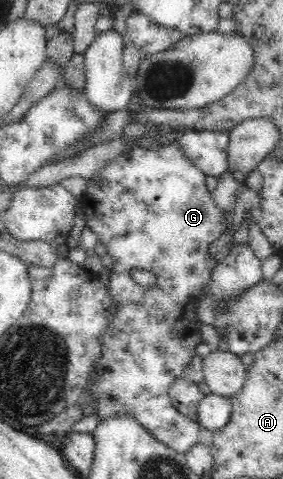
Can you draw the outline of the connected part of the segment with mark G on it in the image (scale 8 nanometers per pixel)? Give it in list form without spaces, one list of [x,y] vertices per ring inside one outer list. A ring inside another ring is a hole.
[[[175,141],[169,145],[160,145],[152,148],[142,148],[136,146],[119,156],[116,156],[110,163],[100,168],[88,181],[86,191],[83,198],[79,199],[78,203],[84,211],[85,225],[91,227],[97,235],[98,241],[106,245],[107,253],[114,259],[113,267],[110,272],[110,283],[107,284],[107,290],[110,297],[115,303],[114,317],[108,323],[108,329],[102,333],[100,344],[102,344],[102,357],[94,363],[91,372],[89,373],[88,390],[92,394],[93,400],[96,402],[95,414],[98,415],[100,421],[114,417],[114,415],[134,415],[135,419],[140,425],[143,425],[153,436],[162,442],[167,447],[175,450],[177,453],[185,454],[190,448],[198,444],[198,432],[200,425],[198,421],[194,421],[186,416],[183,416],[176,407],[170,402],[169,390],[172,383],[180,378],[183,370],[192,362],[196,355],[196,348],[198,345],[204,343],[201,335],[202,322],[198,319],[198,303],[204,297],[204,287],[209,284],[211,280],[211,271],[217,266],[214,256],[210,255],[210,243],[214,243],[216,239],[220,239],[228,229],[230,229],[231,217],[228,212],[218,207],[214,202],[212,192],[206,188],[204,175],[198,167],[190,163],[189,159],[179,150]],[[131,269],[144,269],[144,271],[152,271],[156,275],[156,285],[144,288],[130,276]]]

